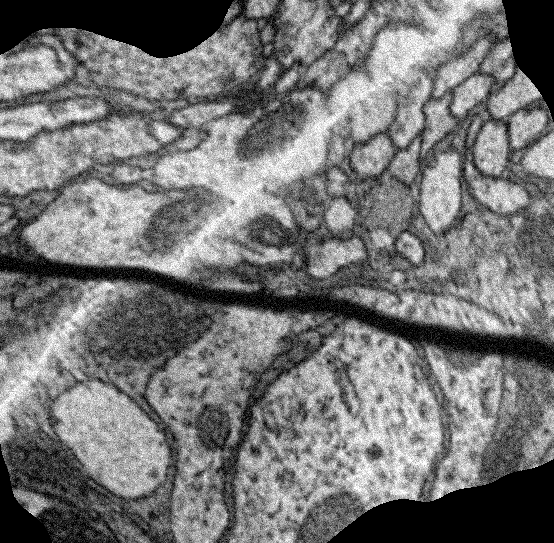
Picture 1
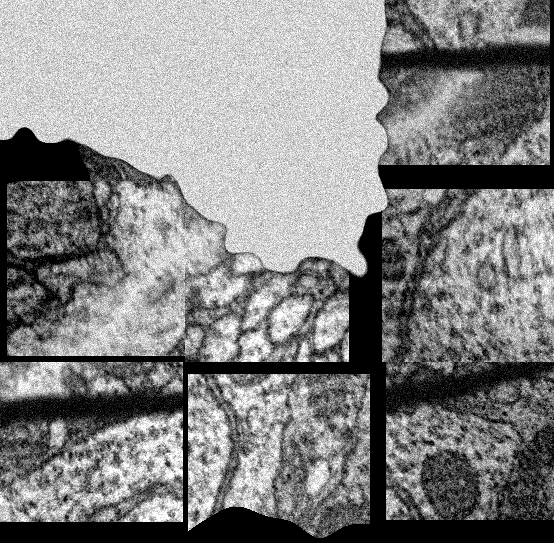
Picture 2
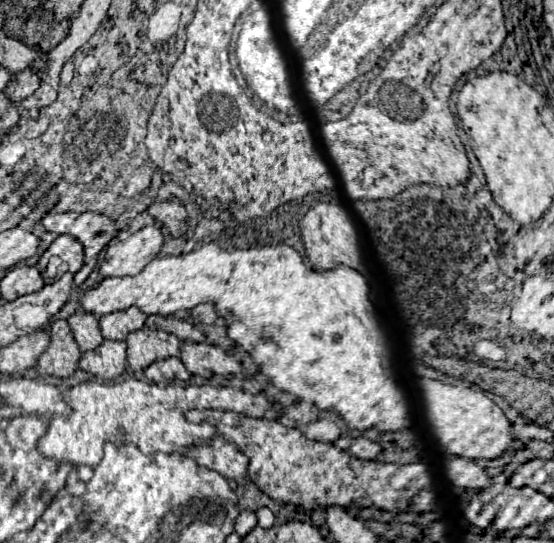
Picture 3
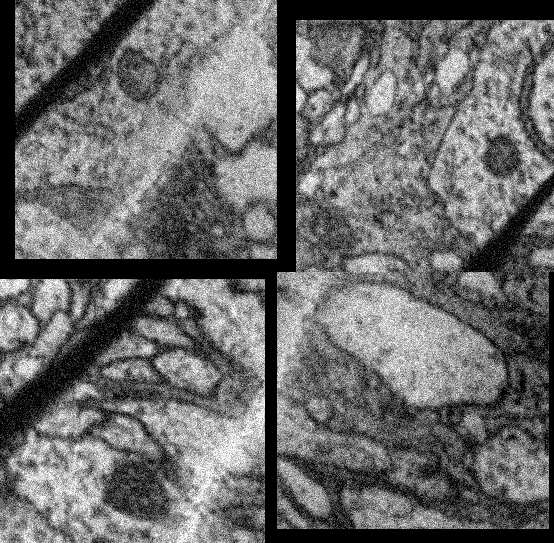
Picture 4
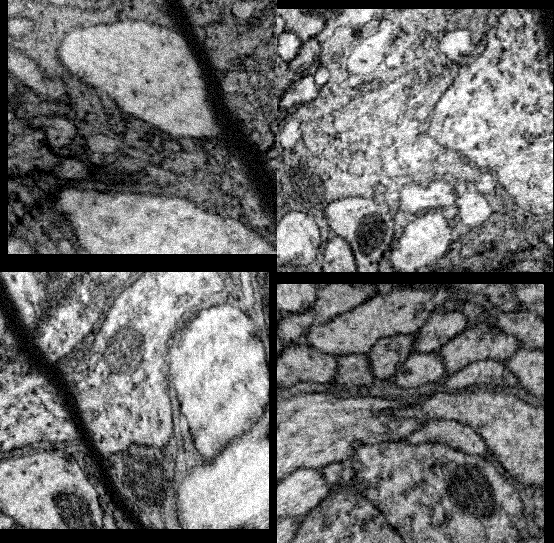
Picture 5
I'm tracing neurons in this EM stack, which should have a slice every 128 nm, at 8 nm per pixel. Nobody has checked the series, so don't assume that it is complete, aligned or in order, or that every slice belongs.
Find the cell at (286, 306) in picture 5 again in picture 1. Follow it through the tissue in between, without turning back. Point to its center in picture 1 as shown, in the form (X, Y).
(525, 124)

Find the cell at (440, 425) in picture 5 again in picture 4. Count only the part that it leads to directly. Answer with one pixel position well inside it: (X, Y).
(123, 432)

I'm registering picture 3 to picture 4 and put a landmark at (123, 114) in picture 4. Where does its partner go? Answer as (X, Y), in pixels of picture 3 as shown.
(387, 128)

